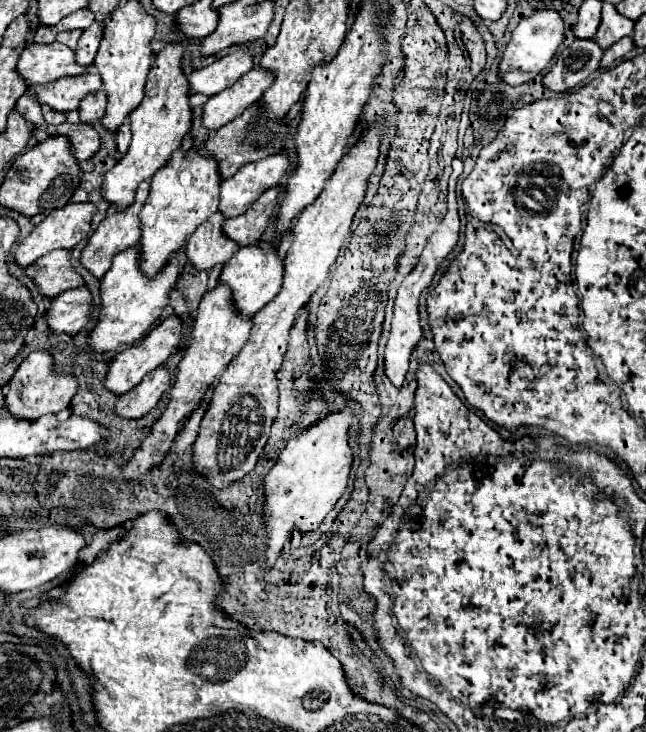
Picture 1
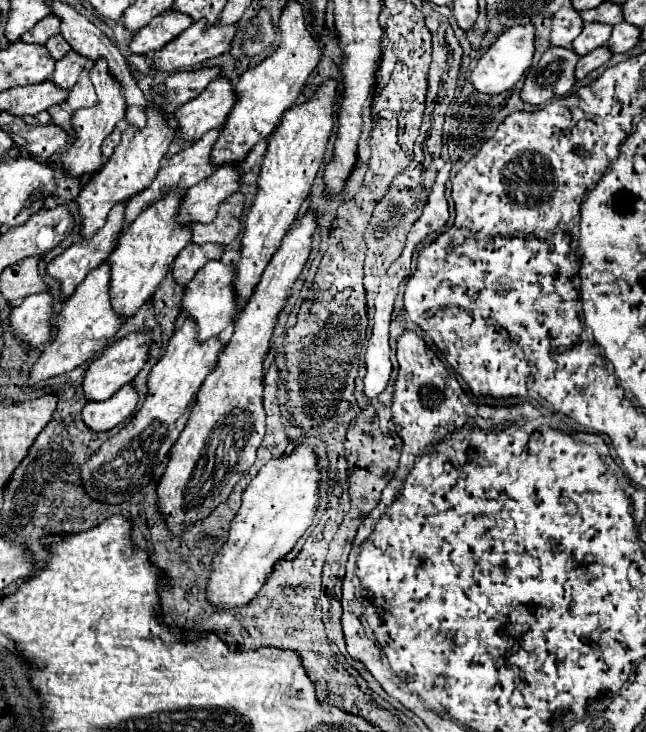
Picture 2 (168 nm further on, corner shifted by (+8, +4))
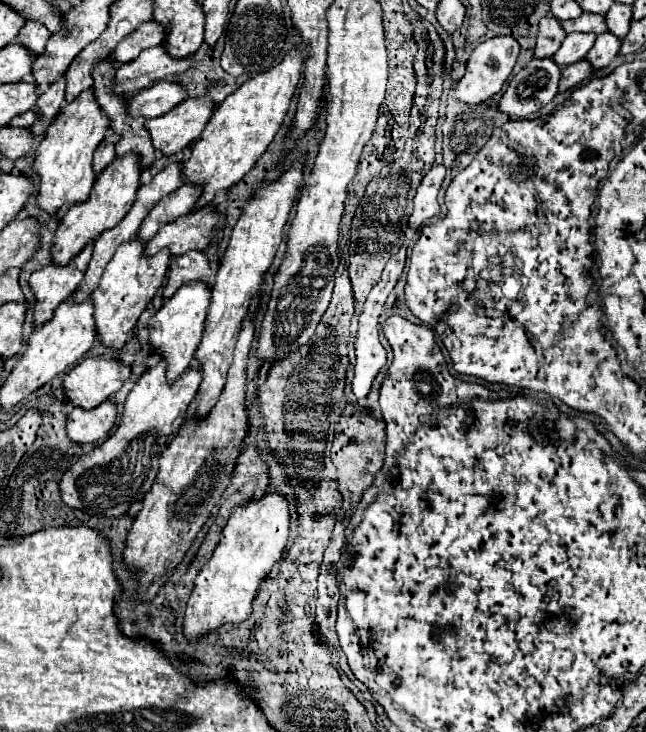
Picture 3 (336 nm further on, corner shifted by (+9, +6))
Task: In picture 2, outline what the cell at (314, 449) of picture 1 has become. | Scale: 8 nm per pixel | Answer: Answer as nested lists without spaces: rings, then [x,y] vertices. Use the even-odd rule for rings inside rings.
[[[308,446],[294,448],[286,458],[270,460],[242,494],[242,506],[234,516],[228,540],[212,560],[206,598],[218,610],[248,604],[264,586],[274,564],[284,558],[312,524],[318,506],[318,456]]]

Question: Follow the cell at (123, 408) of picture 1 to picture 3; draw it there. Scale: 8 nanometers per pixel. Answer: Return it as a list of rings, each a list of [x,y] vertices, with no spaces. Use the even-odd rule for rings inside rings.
[[[105,400],[93,410],[73,408],[67,416],[67,434],[79,444],[101,440],[115,426],[117,406],[113,400]]]

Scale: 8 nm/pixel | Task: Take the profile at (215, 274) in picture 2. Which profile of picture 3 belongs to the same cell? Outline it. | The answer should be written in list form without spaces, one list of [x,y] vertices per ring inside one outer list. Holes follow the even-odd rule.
[[[201,280],[183,284],[149,320],[149,344],[167,360],[167,376],[171,380],[175,380],[179,372],[185,372],[191,366],[199,340],[203,338],[203,324],[207,320],[207,308],[211,304],[211,292],[213,290]]]

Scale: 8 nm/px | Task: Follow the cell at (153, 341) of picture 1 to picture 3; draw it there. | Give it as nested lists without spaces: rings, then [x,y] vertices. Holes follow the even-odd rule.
[[[93,356],[77,364],[63,382],[65,396],[79,408],[91,410],[113,396],[131,376],[131,366],[115,356]]]

